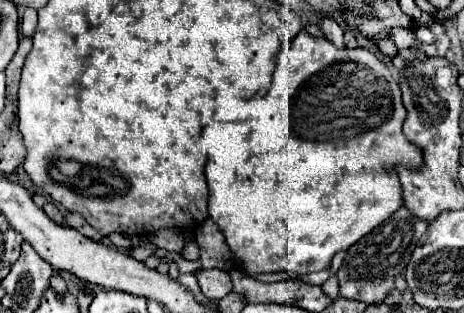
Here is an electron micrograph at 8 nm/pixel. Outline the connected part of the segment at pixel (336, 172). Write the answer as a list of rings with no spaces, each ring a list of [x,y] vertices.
[[[301,31],[279,51],[267,95],[231,109],[219,109],[243,100],[248,99],[223,97],[213,111],[201,111],[201,147],[207,149],[209,157],[205,165],[209,217],[225,235],[233,261],[253,277],[277,271],[311,273],[327,269],[337,251],[349,249],[403,205],[397,165],[423,167],[421,149],[403,135],[405,107],[399,83],[369,49],[335,47],[323,37]]]

